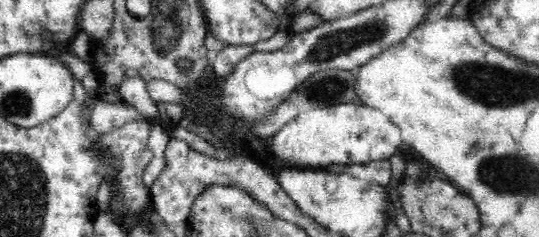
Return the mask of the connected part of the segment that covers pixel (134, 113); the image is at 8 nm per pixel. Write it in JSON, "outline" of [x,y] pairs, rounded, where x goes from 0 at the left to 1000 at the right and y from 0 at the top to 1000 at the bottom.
{"outline":[[[184,422],[167,468],[167,553],[171,565],[191,570],[221,549],[236,519],[262,515],[273,494],[269,468],[236,430],[195,430]]]}

